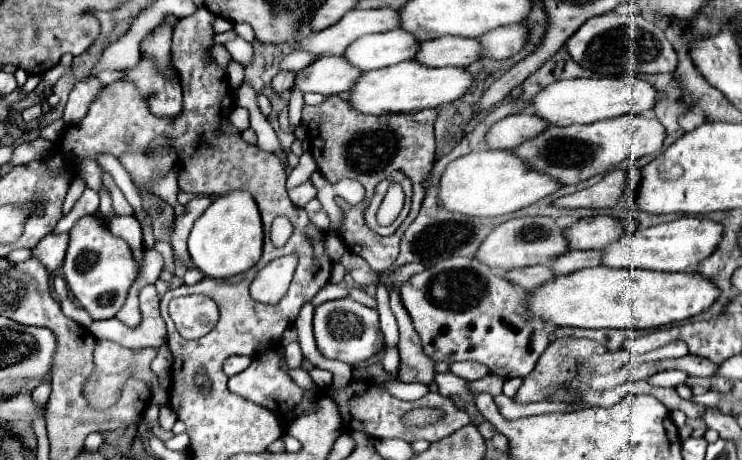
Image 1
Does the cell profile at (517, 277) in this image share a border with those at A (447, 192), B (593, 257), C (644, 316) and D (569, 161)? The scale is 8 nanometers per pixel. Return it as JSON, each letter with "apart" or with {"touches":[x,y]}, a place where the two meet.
{"A":"apart","B":{"touches":[551,269]},"C":{"touches":[546,282]},"D":"apart"}

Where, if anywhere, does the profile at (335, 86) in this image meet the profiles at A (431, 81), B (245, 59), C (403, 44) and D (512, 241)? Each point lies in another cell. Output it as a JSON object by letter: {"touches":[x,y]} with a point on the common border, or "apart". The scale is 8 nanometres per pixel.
{"A":{"touches":[356,81]},"B":"apart","C":{"touches":[353,64]},"D":"apart"}

